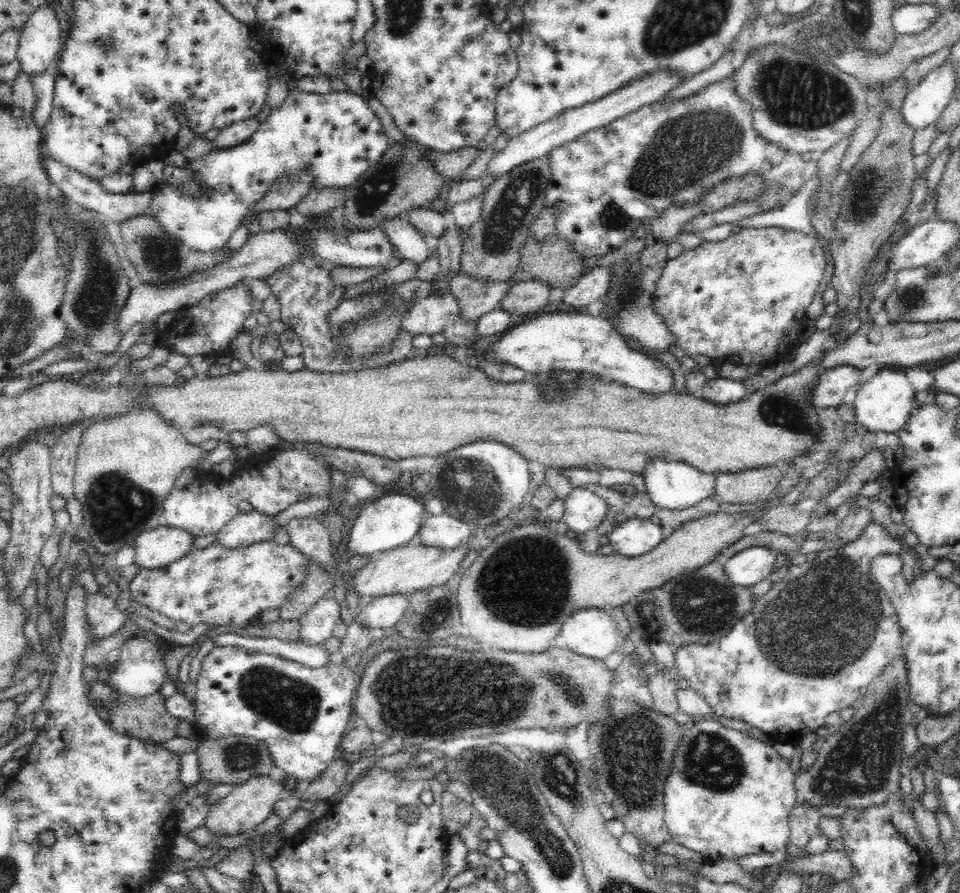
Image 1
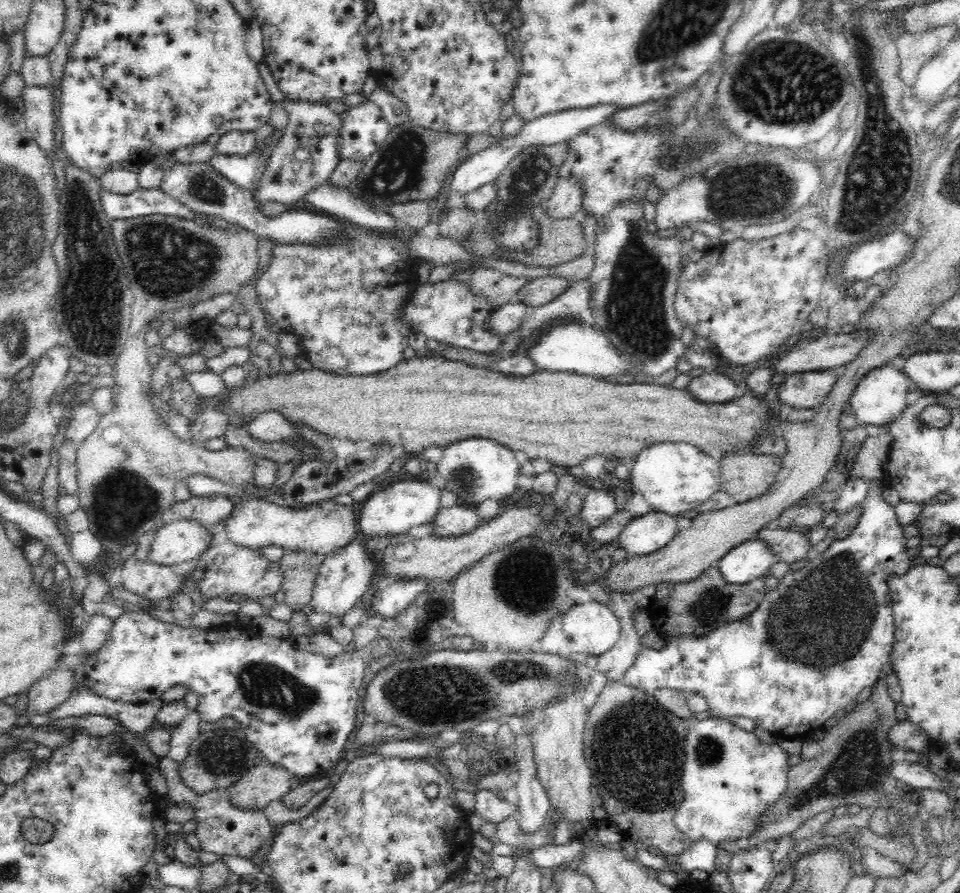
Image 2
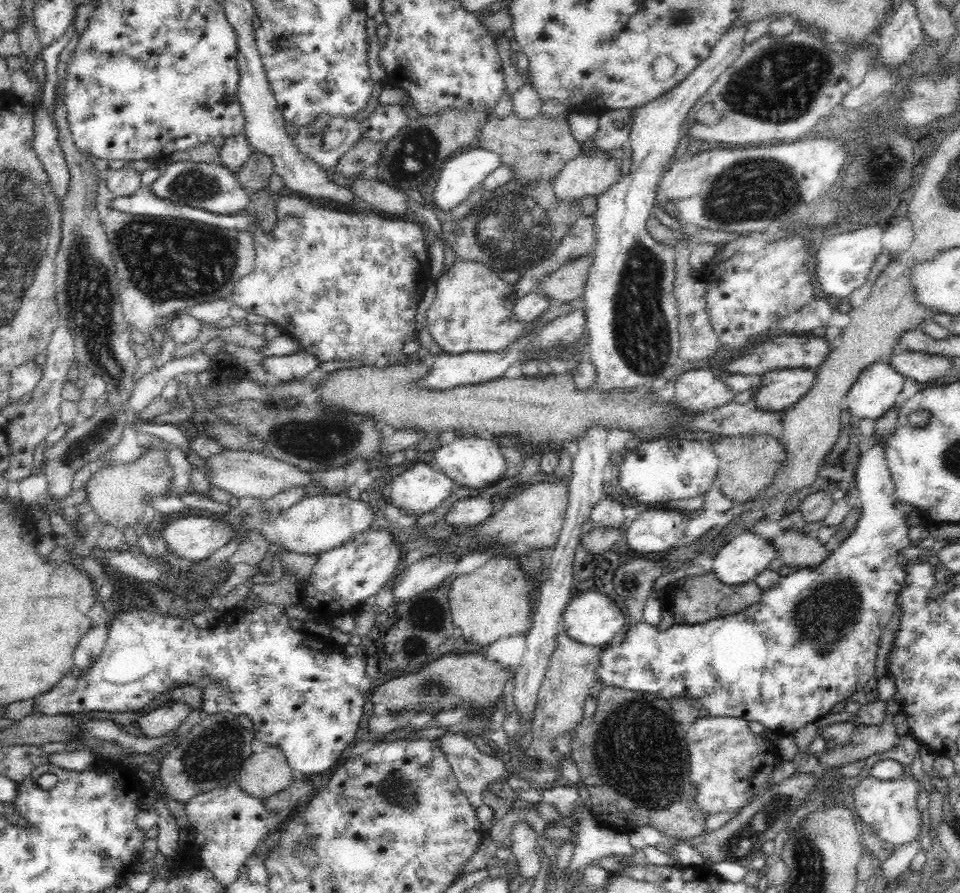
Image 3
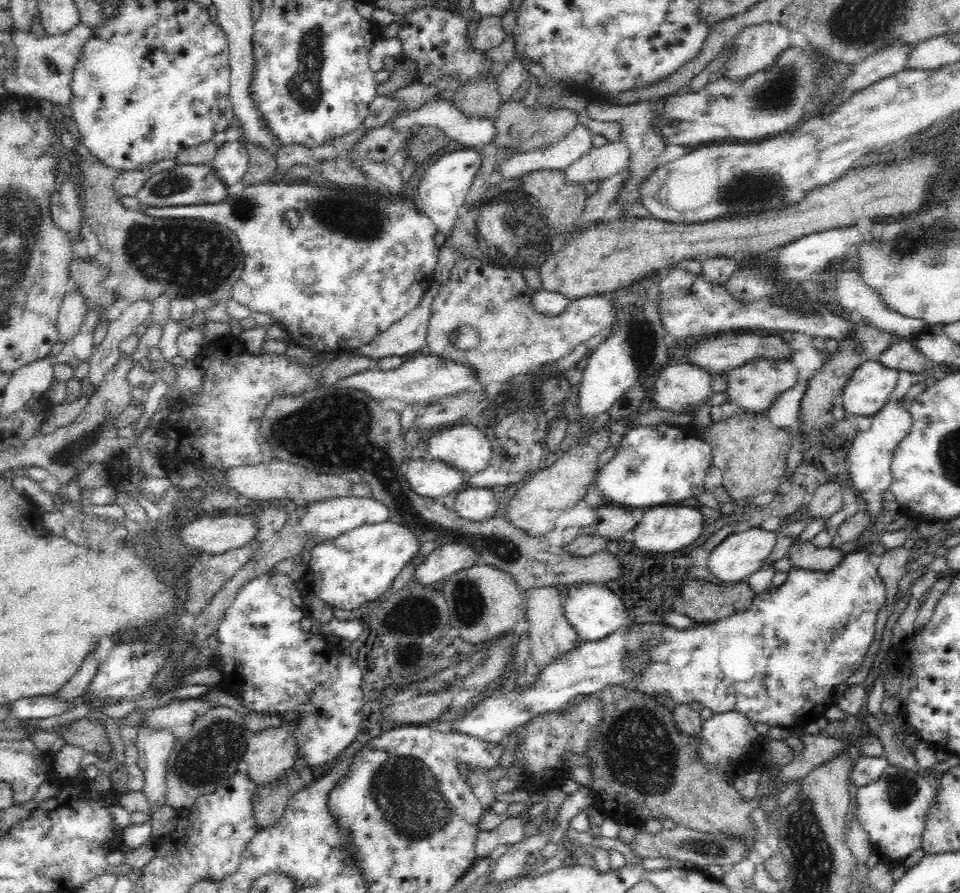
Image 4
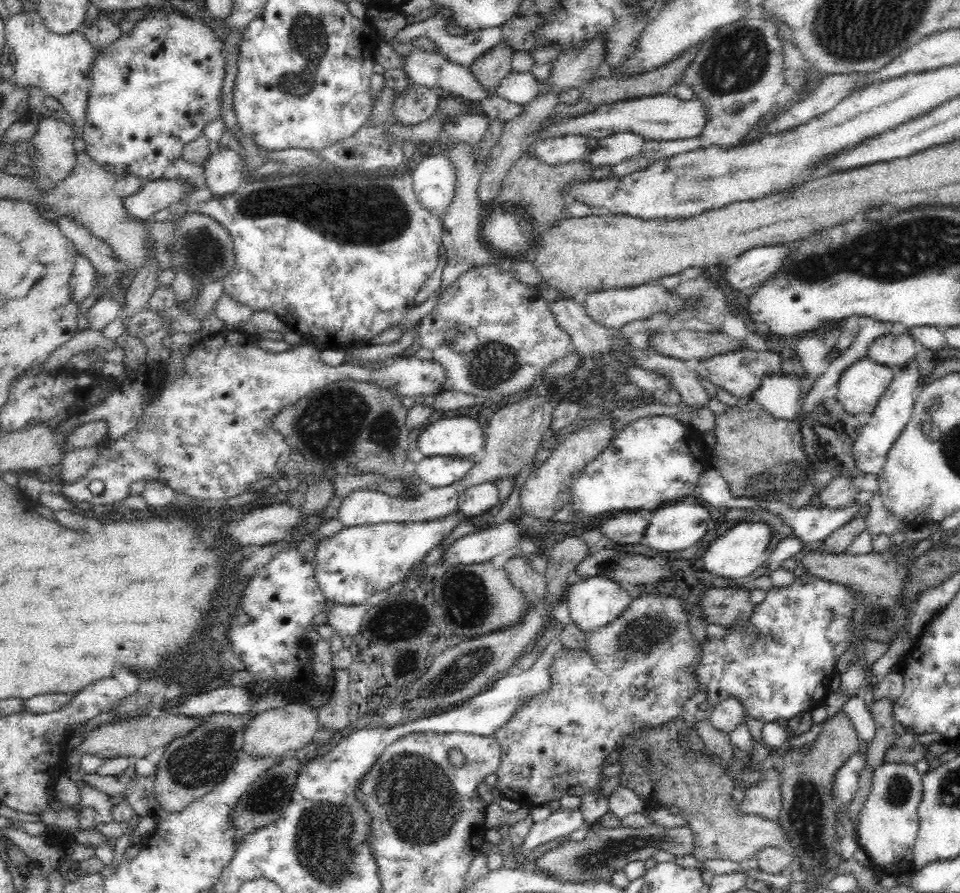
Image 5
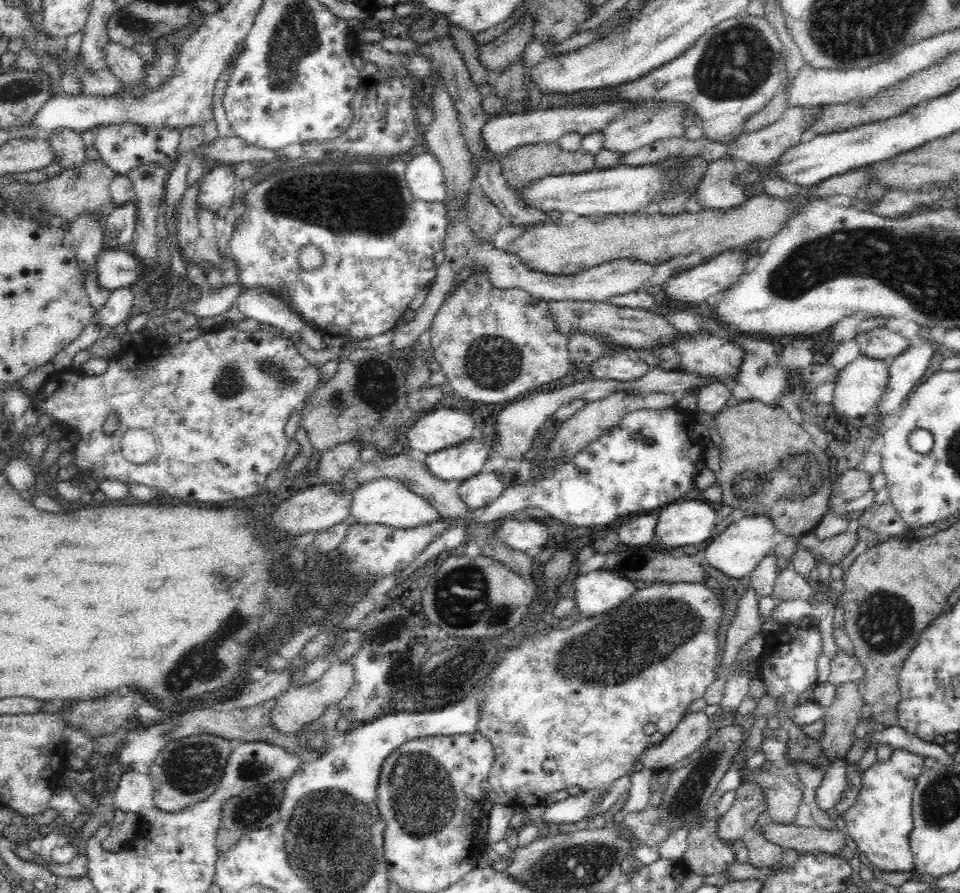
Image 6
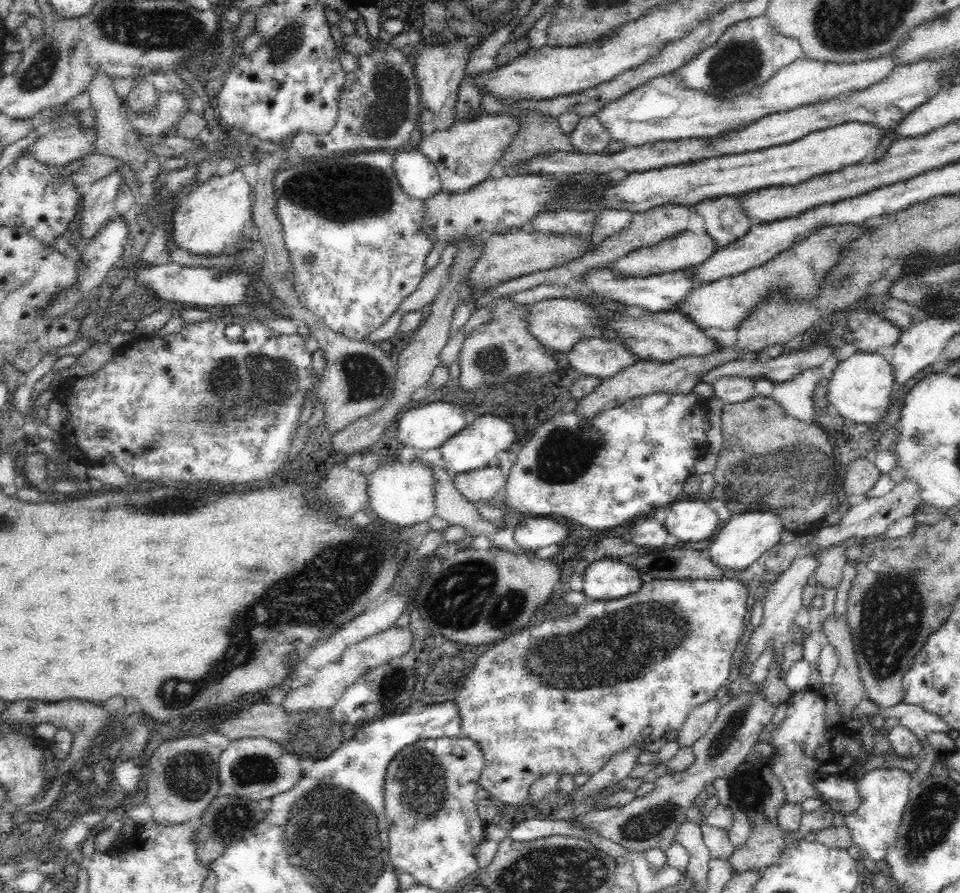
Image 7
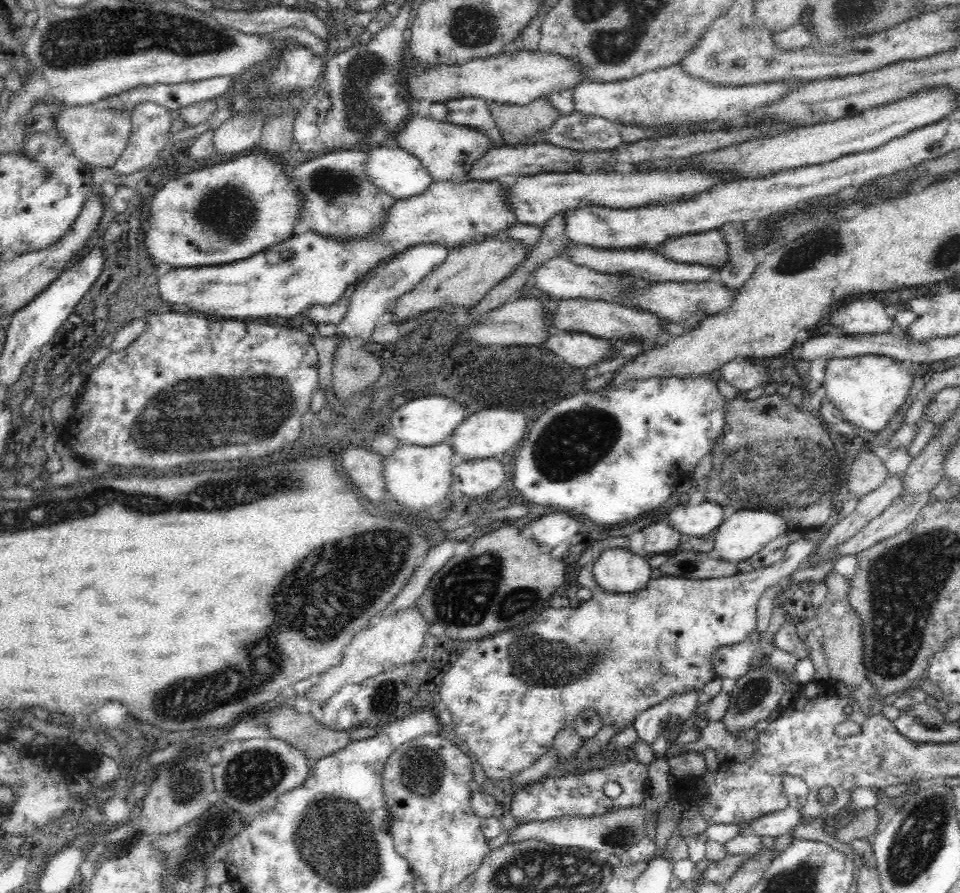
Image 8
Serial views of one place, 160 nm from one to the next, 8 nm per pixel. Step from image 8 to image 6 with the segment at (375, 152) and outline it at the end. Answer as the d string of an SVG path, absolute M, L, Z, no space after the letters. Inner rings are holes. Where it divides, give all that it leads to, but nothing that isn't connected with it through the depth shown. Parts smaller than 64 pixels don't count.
M419 153L406 165L405 177L416 200L439 203L446 199L443 166L432 153Z

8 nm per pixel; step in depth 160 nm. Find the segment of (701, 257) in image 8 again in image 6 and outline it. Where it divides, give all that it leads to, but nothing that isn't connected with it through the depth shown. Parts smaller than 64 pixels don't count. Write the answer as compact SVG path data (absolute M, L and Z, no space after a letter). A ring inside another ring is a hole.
M441 79L436 80L436 84L434 84L434 94L432 94L430 105L434 118L428 124L425 138L429 152L443 166L446 185L446 199L443 201L444 207L446 207L446 220L448 221L443 245L445 260L437 267L435 281L432 282L434 286L429 289L430 292L423 304L415 311L414 318L408 323L400 322L393 329L392 341L387 348L382 349L383 351L391 353L403 348L415 347L418 344L418 336L431 328L439 308L452 291L452 284L454 284L456 276L460 272L468 270L468 268L475 271L484 270L486 275L489 276L492 286L498 289L522 288L532 297L538 297L547 303L556 300L590 301L593 303L607 301L611 296L636 291L641 286L642 281L654 273L655 266L620 260L620 262L608 262L608 264L590 268L590 270L574 276L552 276L528 269L524 261L520 261L518 256L493 246L492 239L481 240L481 238L476 238L469 229L466 210L467 198L472 192L471 182L475 177L473 156L461 132L457 110L454 108L454 103L452 103L452 99Z

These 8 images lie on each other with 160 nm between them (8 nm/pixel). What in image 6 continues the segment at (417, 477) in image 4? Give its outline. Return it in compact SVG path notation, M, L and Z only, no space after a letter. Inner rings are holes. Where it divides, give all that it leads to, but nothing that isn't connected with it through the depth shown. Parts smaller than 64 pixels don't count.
M492 436L482 440L470 439L458 446L429 454L424 460L426 469L434 477L444 481L459 481L480 473L480 469L488 459L488 450L484 444L491 444Z

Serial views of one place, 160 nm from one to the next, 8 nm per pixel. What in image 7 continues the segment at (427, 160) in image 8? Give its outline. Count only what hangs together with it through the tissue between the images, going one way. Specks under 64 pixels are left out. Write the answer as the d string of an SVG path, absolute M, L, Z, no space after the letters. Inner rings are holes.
M511 113L482 114L473 121L456 121L449 129L425 135L419 151L434 163L443 191L462 194L490 178L490 172L515 139L520 127L521 120Z

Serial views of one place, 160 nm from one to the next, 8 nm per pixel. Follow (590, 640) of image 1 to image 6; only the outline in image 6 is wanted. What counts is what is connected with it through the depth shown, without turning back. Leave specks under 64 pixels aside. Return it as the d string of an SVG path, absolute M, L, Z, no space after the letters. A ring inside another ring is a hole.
M602 569L579 574L572 582L574 614L584 619L614 610L637 590L631 580Z

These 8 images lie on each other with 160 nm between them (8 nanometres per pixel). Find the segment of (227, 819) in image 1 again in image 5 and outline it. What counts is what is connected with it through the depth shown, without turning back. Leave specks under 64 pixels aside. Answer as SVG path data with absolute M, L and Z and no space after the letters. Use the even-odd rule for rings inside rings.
M291 700L289 704L258 713L245 730L243 753L251 758L281 760L289 750L302 750L313 742L313 735L320 730L312 705L305 700Z

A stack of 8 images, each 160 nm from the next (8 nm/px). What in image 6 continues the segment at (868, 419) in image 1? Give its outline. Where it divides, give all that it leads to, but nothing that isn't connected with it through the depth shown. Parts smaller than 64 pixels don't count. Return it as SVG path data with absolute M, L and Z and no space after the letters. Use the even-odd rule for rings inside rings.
M860 355L847 364L835 380L833 408L848 418L862 418L875 410L889 381L889 360L876 360Z

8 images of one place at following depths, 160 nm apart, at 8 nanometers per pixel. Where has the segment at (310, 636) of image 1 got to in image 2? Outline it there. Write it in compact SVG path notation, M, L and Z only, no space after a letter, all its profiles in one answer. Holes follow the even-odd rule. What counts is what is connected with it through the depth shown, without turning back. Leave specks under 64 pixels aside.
M350 541L344 547L336 549L325 556L320 565L311 601L301 610L314 628L314 634L330 634L336 628L342 617L368 590L372 578L376 576L376 560L365 550L364 541Z

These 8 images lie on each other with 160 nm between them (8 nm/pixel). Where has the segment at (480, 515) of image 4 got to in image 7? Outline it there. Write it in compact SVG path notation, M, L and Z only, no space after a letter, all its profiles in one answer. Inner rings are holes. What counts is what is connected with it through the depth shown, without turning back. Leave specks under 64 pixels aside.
M492 463L484 468L454 475L455 487L466 500L476 505L492 500L505 484L506 477Z

